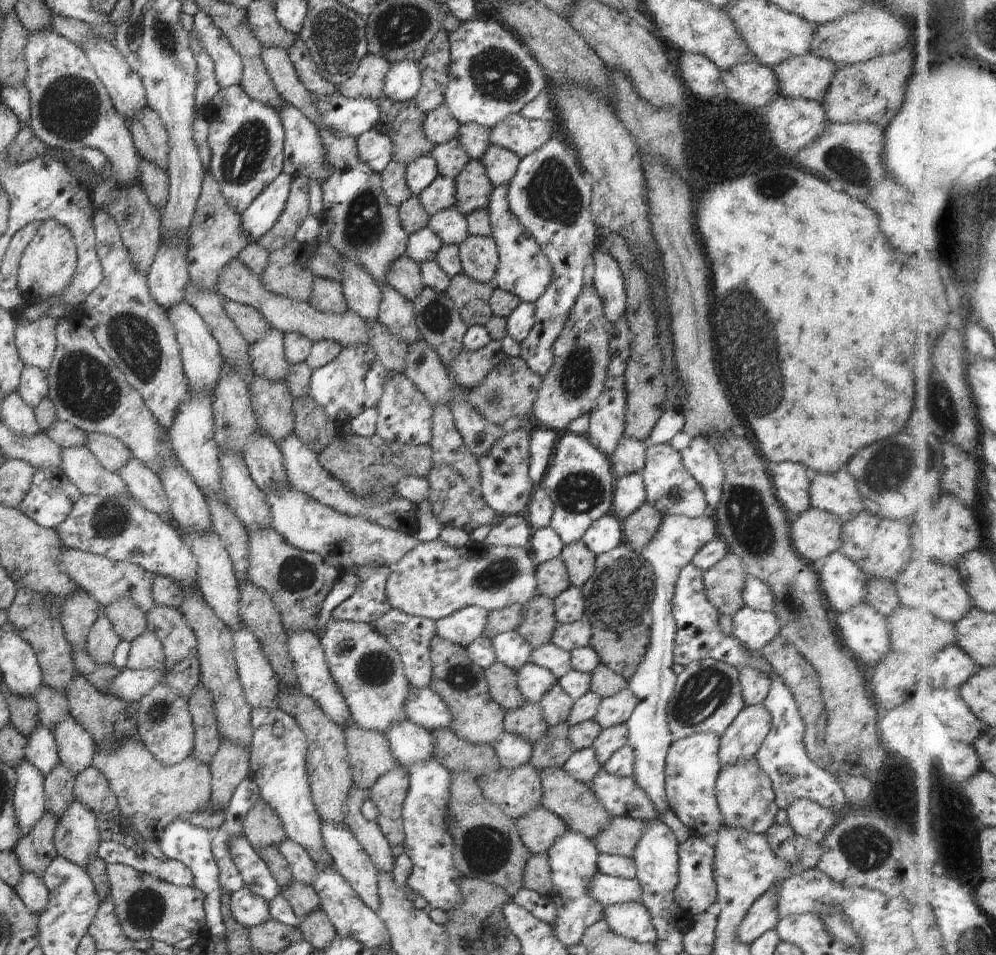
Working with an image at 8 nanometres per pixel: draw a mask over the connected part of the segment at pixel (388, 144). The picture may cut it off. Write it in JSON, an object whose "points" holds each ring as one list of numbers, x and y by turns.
{"points":[[376,128,362,133,356,138,360,160,368,164,373,172,382,173,384,168,393,160,393,142]]}

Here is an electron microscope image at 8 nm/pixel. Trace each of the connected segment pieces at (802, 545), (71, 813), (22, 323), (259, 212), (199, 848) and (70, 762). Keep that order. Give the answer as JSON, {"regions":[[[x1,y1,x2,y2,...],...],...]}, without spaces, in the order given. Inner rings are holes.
{"regions":[[[808,507,790,527,791,543,808,562,816,562,838,551,843,521,838,515]],[[78,800,70,802,66,812,60,816,54,832,53,844,57,856,66,858,86,871,99,858,100,830,97,818,84,804]],[[16,315,17,326,15,340,23,365,48,370,56,354,56,326,58,318,40,316,38,320,25,320,23,315]],[[282,172,242,214,240,228,251,242,257,242,260,236,264,236,276,224,286,207,293,180,294,176]],[[174,820,170,822,164,832,158,836,157,842,160,846,160,851,170,860,176,860,182,862,194,876,194,882,192,887,200,890,206,898,204,898,204,911,206,914,206,936,218,936,226,935,226,926,221,916,221,902,218,897,221,894,220,884,218,884,218,866,214,862,214,856,212,856,211,838,212,833,207,830,202,830,196,826,192,826,189,822,182,820]],[[71,715,64,722,56,724,52,732,59,760,70,768,74,775,93,766,92,756,96,752,94,740]]]}

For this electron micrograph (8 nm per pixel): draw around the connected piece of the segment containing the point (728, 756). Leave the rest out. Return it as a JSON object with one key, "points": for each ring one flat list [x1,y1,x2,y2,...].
{"points":[[762,703,745,706,719,738,718,760,721,768,755,758,770,732,771,718]]}

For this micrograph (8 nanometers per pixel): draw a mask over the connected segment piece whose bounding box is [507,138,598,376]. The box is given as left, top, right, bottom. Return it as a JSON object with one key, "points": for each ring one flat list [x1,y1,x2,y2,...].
{"points":[[556,138,548,140,543,147,520,159,516,174,509,182,507,189,507,199,512,214,520,221,524,230,527,230,527,233,541,246,553,268,552,282,548,285,546,292,534,303,535,323,529,335,520,343,519,354,532,372,544,376,553,365,552,345,561,335,568,315,585,285,584,268,586,264,584,262,590,256,588,244,594,242,598,227,590,214,592,189,590,179,579,166,576,153,566,148]]}

